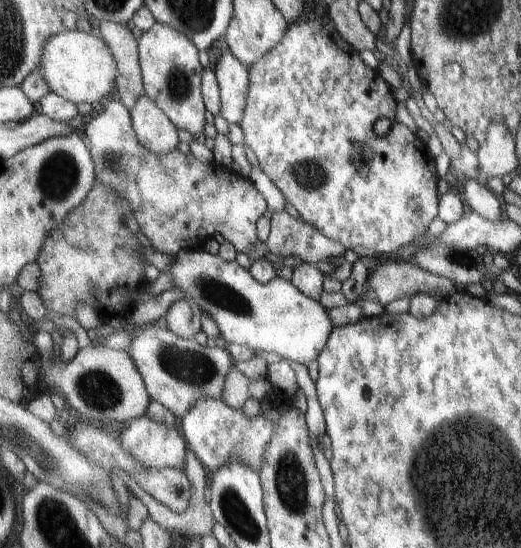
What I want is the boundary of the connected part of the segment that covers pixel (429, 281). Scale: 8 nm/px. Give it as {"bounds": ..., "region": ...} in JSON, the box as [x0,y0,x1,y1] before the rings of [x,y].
{"bounds":[366,256,451,309],"region":[[[390,256],[381,259],[369,273],[366,282],[376,294],[376,300],[383,309],[389,302],[400,297],[411,297],[415,293],[440,290],[446,296],[451,291],[450,281],[423,271],[408,261]]]}

